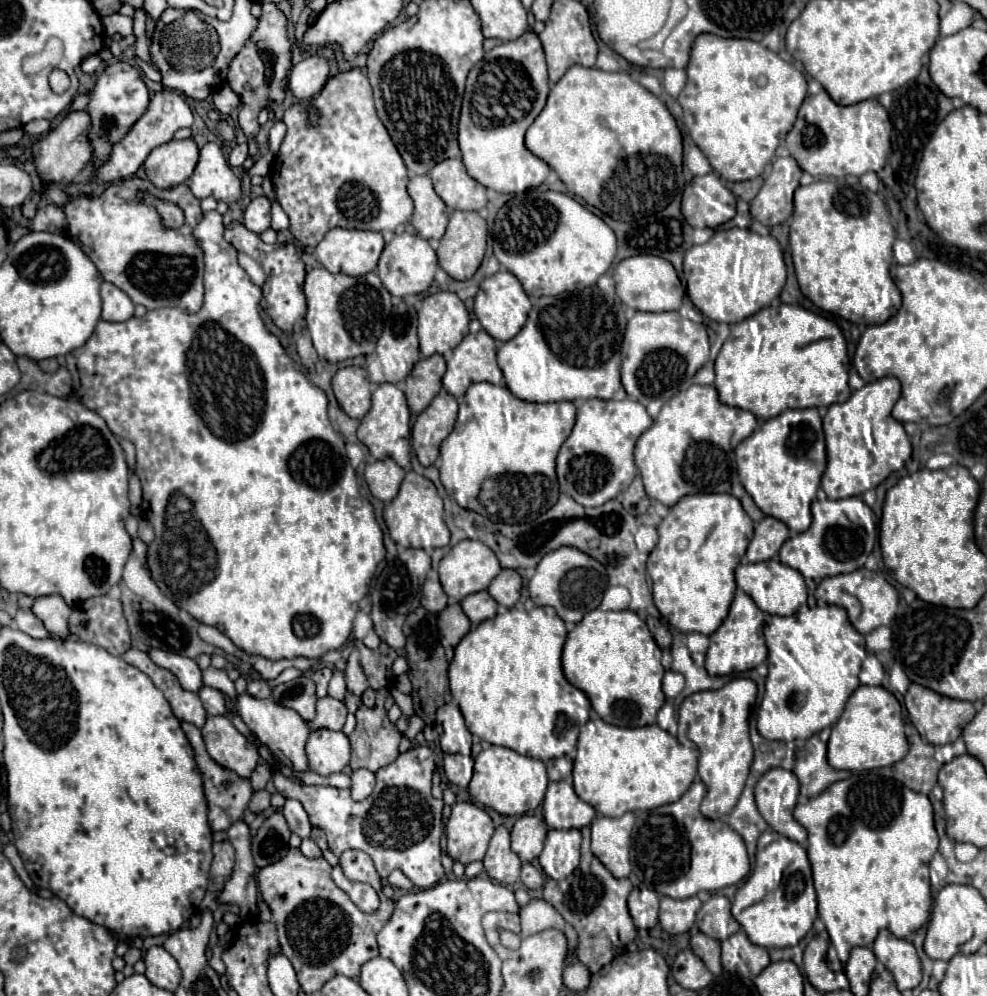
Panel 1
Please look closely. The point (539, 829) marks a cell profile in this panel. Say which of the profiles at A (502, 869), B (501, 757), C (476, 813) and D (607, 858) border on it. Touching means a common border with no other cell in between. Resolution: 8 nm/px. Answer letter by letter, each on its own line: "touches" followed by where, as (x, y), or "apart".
A: touches (512, 850)
B: touches (526, 814)
C: apart
D: apart

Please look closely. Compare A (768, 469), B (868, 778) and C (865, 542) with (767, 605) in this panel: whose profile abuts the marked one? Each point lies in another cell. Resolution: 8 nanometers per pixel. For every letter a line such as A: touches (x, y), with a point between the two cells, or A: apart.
A: apart
B: apart
C: touches (791, 567)

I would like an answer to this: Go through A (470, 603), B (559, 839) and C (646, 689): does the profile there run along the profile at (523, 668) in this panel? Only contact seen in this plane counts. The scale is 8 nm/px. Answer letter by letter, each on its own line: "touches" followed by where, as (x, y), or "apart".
A: touches (485, 619)
B: apart
C: touches (568, 680)

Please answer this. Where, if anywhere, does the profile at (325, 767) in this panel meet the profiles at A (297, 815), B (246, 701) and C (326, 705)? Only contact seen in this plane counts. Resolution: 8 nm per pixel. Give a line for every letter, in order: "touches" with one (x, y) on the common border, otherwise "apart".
A: apart
B: touches (305, 750)
C: touches (326, 729)

